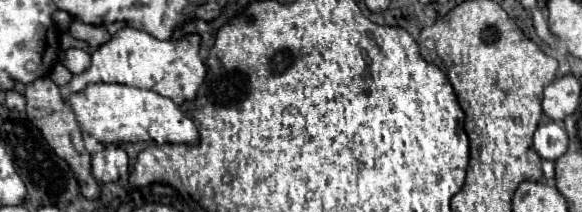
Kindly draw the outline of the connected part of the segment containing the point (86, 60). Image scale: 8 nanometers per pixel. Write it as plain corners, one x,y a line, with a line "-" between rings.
67,49
59,53
59,63
63,63
73,75
77,75
91,65
91,57
83,49

